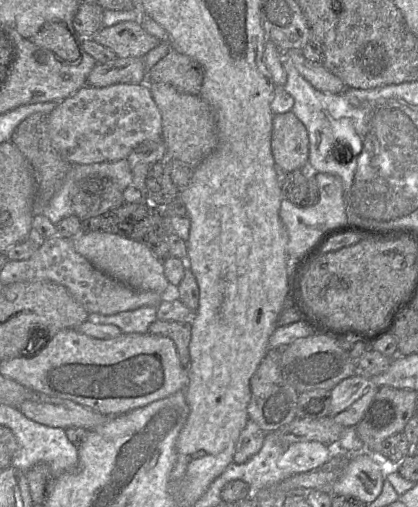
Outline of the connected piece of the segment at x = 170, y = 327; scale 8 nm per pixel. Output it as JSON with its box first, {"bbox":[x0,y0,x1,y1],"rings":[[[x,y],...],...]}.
{"bbox":[149,320,191,369],"rings":[[[156,320],[149,328],[151,335],[170,338],[176,347],[176,351],[182,366],[186,369],[190,363],[189,344],[191,340],[190,321],[160,321]]]}

